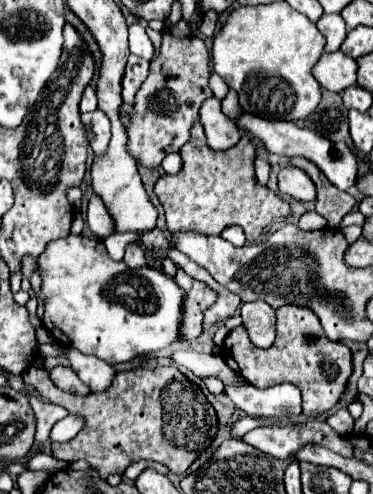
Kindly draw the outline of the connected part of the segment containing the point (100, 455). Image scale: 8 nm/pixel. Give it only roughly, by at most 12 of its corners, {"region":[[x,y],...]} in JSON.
{"region":[[178,368],[118,372],[76,396],[50,372],[26,386],[84,420],[52,456],[102,478],[136,460],[174,474],[216,436],[216,412]]}

